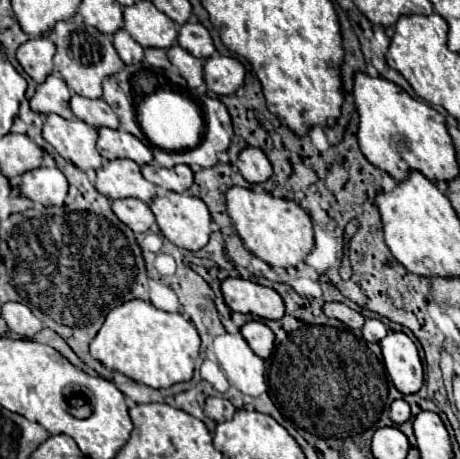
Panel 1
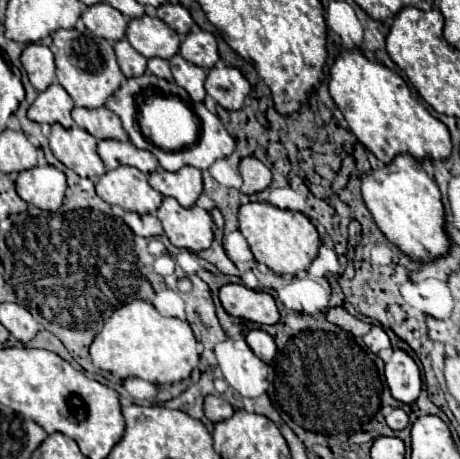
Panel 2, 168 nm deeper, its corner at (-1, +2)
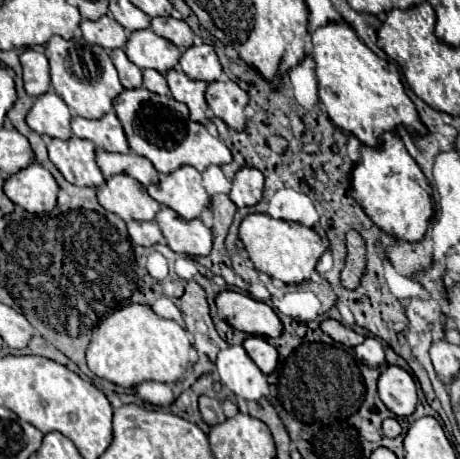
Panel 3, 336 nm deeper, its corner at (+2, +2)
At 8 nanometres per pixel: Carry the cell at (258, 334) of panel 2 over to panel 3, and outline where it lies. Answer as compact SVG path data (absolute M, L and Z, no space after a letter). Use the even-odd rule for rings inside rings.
M248 337L242 347L252 355L252 361L264 371L264 375L270 375L276 369L278 363L278 351L264 339L264 337Z

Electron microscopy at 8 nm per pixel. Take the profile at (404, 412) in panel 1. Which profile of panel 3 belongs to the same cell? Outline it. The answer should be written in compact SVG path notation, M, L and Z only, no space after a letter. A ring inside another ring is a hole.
M386 419L386 421L382 423L382 433L384 433L386 437L394 439L394 437L398 437L398 435L402 433L402 427L400 427L400 423L398 423L396 419Z

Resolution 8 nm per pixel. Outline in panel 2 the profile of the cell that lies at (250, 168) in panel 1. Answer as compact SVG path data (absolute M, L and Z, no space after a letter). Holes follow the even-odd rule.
M243 157L239 163L239 173L243 177L243 187L241 191L245 195L263 191L271 183L271 171L267 165L263 165L255 157Z

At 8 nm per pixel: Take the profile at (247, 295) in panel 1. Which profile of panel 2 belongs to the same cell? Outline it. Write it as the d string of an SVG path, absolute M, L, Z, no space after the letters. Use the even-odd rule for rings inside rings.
M227 283L219 289L219 299L229 315L263 325L275 325L279 321L277 303L265 291L253 291L241 283Z

